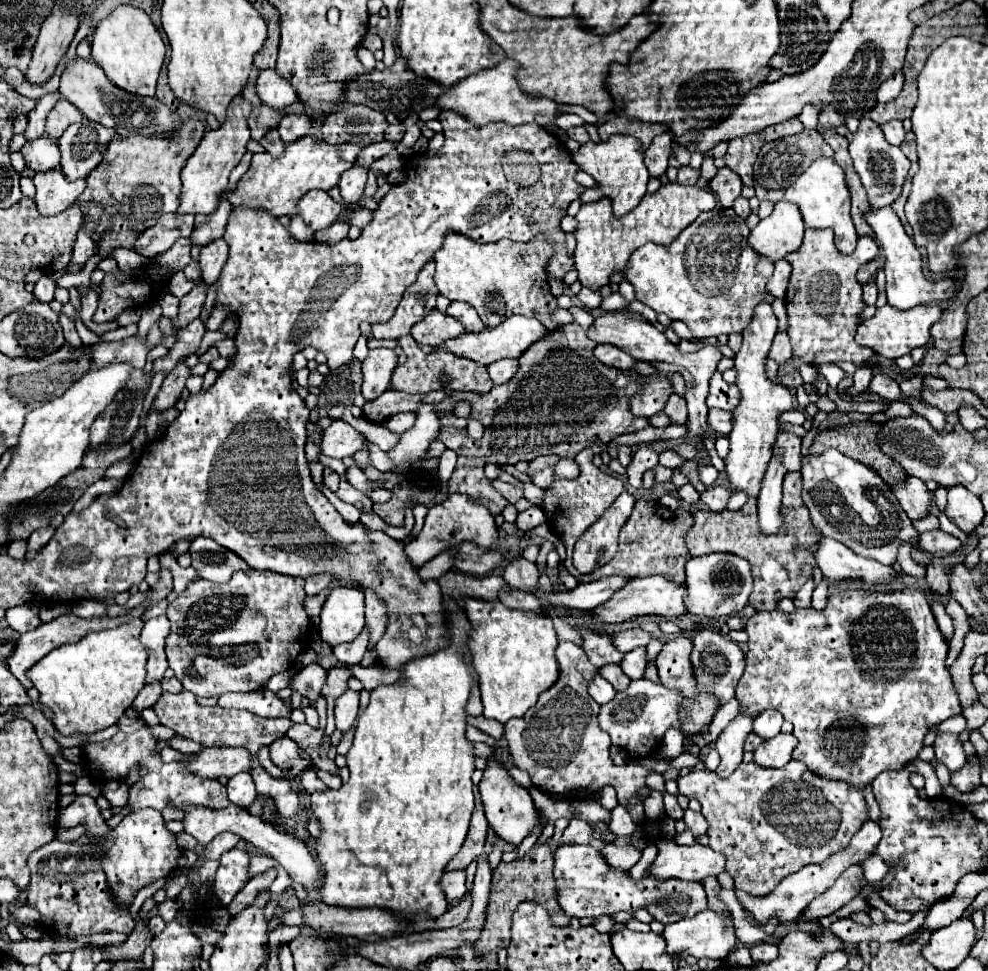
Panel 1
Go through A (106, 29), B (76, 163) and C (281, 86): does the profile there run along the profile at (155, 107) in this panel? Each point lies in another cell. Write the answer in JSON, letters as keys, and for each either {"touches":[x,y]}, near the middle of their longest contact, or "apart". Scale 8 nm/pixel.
{"A":{"touches":[116,84]},"B":{"touches":[101,125]},"C":"apart"}

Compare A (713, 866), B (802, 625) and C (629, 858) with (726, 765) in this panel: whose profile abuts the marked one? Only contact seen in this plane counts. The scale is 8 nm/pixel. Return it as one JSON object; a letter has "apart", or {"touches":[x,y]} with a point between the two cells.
{"A":"apart","B":{"touches":[747,713]},"C":"apart"}

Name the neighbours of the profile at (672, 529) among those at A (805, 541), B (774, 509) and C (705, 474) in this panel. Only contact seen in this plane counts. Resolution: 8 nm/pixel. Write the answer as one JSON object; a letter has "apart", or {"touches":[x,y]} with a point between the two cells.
{"A":{"touches":[686,534]},"B":"apart","C":"apart"}

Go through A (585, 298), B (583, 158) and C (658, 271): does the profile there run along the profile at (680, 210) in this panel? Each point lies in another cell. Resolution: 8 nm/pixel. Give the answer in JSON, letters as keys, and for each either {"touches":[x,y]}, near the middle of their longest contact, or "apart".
{"A":{"touches":[590,288]},"B":{"touches":[611,204]},"C":{"touches":[672,240]}}

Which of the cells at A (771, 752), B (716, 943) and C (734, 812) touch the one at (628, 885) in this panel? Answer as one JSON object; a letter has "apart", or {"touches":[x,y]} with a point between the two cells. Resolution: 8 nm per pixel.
{"A":"apart","B":{"touches":[686,918]},"C":"apart"}

